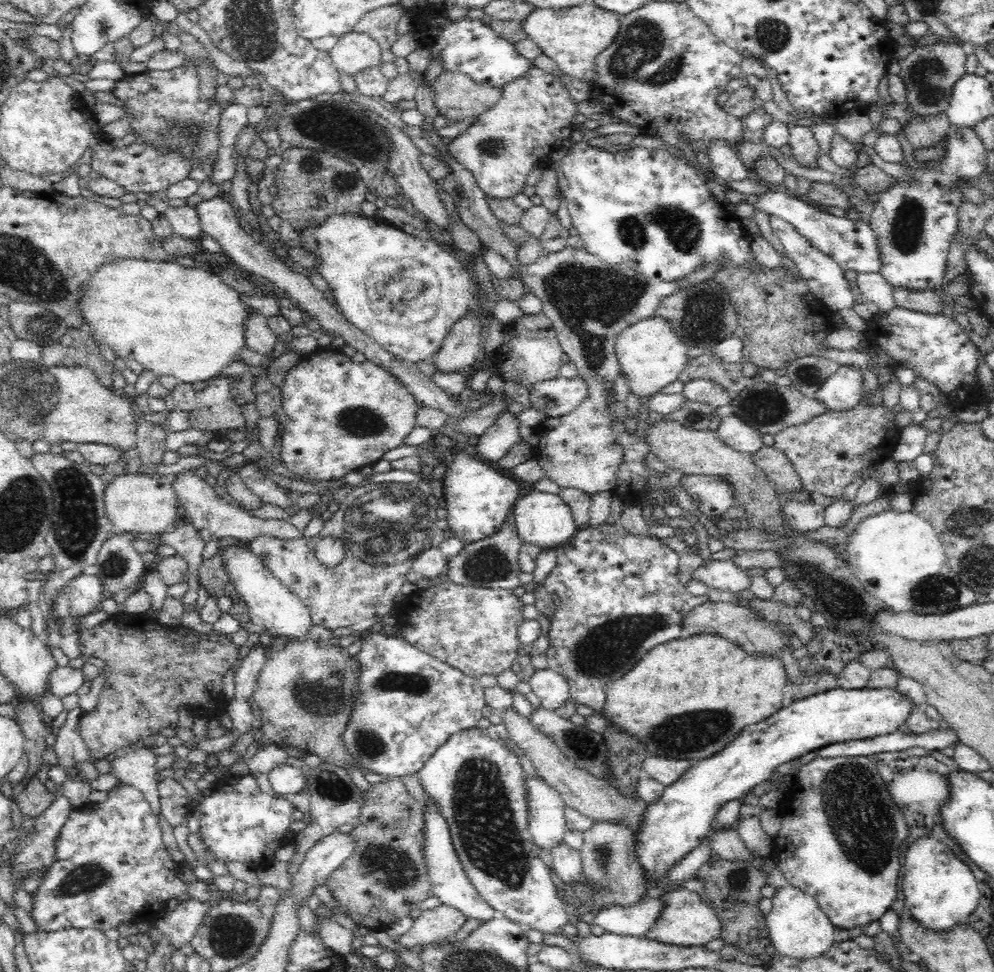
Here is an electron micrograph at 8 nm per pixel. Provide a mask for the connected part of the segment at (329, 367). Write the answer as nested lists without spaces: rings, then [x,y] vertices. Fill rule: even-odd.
[[[331,347],[302,355],[299,363],[285,376],[281,386],[283,412],[287,416],[281,437],[281,461],[293,473],[314,480],[332,480],[346,476],[352,470],[362,470],[381,460],[389,450],[398,448],[417,426],[419,402],[404,383],[390,371],[366,359],[354,362],[342,350]]]

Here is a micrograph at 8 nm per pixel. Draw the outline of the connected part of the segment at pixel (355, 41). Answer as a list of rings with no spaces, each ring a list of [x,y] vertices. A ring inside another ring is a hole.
[[[350,31],[339,37],[335,46],[329,50],[329,55],[340,73],[353,77],[365,68],[381,67],[382,51],[368,34]]]

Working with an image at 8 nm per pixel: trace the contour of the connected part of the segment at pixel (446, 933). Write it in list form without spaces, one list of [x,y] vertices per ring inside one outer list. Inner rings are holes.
[[[441,904],[436,908],[422,911],[421,915],[413,920],[414,925],[409,932],[393,940],[409,949],[418,944],[446,941],[460,931],[466,920],[466,915],[462,911]]]

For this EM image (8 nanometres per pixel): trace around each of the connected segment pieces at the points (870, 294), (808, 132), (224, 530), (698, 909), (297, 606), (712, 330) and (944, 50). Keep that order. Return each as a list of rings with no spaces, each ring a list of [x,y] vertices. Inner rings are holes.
[[[860,273],[857,276],[855,289],[861,292],[866,302],[874,303],[878,311],[888,315],[897,305],[893,298],[893,288],[886,283],[882,273]]]
[[[791,125],[789,127],[789,133],[791,156],[802,167],[818,167],[816,156],[818,156],[820,149],[812,128],[802,125]]]
[[[184,469],[175,475],[172,486],[176,491],[177,499],[180,507],[182,507],[183,515],[190,517],[192,525],[198,529],[200,539],[210,540],[210,538],[226,538],[232,537],[248,543],[258,536],[273,536],[274,538],[282,538],[290,540],[302,536],[302,532],[298,531],[294,524],[284,519],[263,519],[250,515],[246,509],[237,504],[226,502],[214,487],[200,478],[195,469]]]
[[[682,888],[668,891],[660,897],[664,899],[664,910],[646,934],[648,939],[678,946],[702,946],[710,940],[720,938],[723,927],[718,915],[708,903],[702,901],[700,894]]]
[[[228,545],[221,552],[230,580],[242,602],[248,607],[249,622],[269,630],[272,637],[292,637],[305,639],[313,625],[310,609],[280,579],[270,573],[260,555],[252,552],[249,545]]]
[[[712,278],[687,286],[685,289],[678,289],[674,294],[665,297],[663,302],[660,302],[655,316],[670,321],[672,328],[689,349],[700,346],[710,350],[710,346],[718,340],[733,334],[738,324],[737,313],[726,289]],[[696,332],[702,332],[702,334],[696,334]]]
[[[937,42],[912,48],[908,56],[899,60],[901,67],[899,75],[908,89],[906,104],[916,112],[916,115],[933,115],[945,112],[949,105],[954,83],[967,73],[965,60],[968,51],[967,47],[955,42]]]

